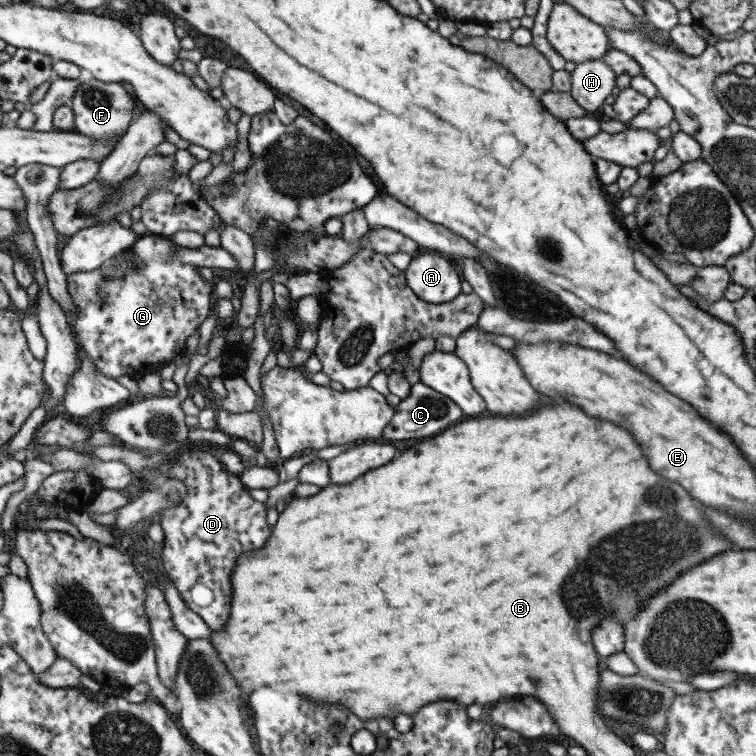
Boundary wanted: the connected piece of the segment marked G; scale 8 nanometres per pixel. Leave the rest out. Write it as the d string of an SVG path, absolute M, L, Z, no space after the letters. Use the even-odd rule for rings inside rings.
M147 233L139 236L128 250L138 260L136 267L126 265L118 254L100 269L67 275L67 287L75 304L73 325L79 341L96 368L113 379L124 374L141 378L148 373L159 373L176 355L183 354L187 338L210 314L210 296L215 289L212 282L198 275L198 267L178 261L176 244L170 238ZM104 273L109 278L104 278Z

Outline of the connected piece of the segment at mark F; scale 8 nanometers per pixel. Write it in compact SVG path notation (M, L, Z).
M92 79L78 85L71 107L75 122L74 132L101 140L101 138L119 138L128 131L135 118L136 104L122 83Z

